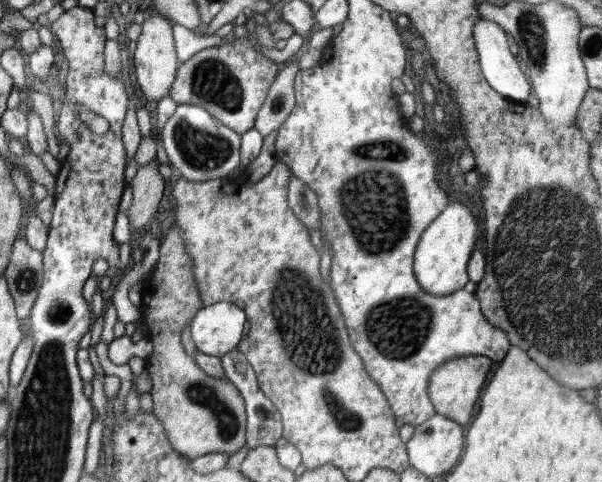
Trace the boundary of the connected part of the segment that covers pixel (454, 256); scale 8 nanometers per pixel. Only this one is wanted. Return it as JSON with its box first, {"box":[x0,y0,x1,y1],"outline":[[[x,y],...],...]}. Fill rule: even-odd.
{"box":[414,202,477,295],"outline":[[[449,202],[447,208],[425,229],[414,253],[414,273],[420,288],[431,295],[447,295],[469,282],[468,261],[475,250],[477,219],[461,202]]]}

